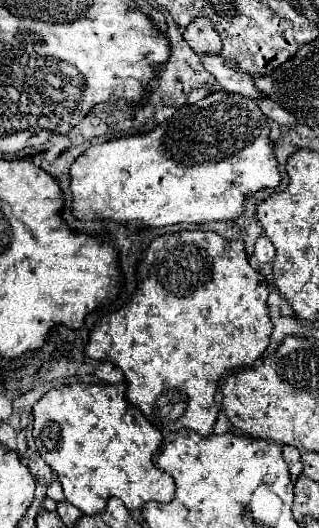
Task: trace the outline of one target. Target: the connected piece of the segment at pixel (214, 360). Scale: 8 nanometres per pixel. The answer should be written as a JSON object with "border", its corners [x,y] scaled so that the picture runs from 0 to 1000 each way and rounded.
{"border":[[[599,436],[486,451],[448,481],[436,519],[442,538],[411,572],[304,610],[266,670],[292,682],[335,682],[392,708],[398,761],[436,773],[492,814],[592,811],[655,826],[687,784],[668,750],[693,708],[743,693],[787,693],[843,655],[856,614],[843,606],[837,534],[781,504],[762,458],[718,458],[674,439]]]}

